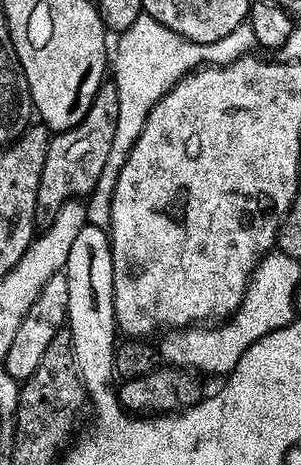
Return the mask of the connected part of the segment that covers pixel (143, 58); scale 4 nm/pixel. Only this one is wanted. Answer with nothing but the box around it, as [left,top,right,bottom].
[101,16,258,188]

